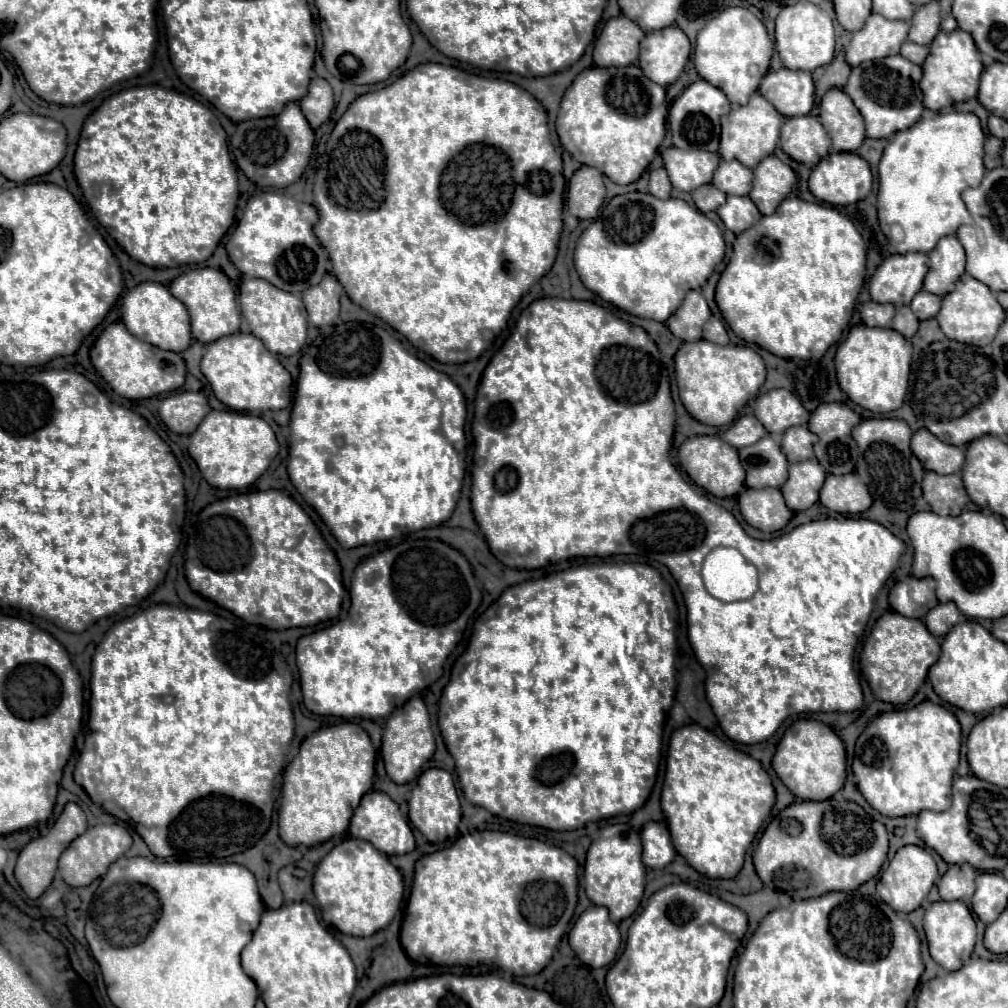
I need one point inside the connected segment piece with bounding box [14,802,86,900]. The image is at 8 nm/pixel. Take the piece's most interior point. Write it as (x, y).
(36, 865)

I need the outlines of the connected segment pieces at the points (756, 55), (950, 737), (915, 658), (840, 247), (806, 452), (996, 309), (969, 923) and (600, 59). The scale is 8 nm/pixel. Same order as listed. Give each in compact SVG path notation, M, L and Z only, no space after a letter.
M730 6L698 32L694 66L706 82L722 88L732 104L746 104L750 94L758 90L762 76L768 72L772 52L774 44L768 38L766 26L750 10Z
M920 702L908 710L896 710L880 714L872 720L856 740L856 754L852 760L852 772L858 778L858 790L866 802L882 816L916 816L922 810L942 812L950 808L952 778L958 768L960 756L960 724L956 716L940 704Z
M888 610L876 620L870 636L864 642L860 654L860 670L878 700L890 704L906 704L924 684L926 674L938 656L940 644L920 620L912 620Z
M790 196L786 198L778 210L770 216L762 216L762 220L758 220L758 224L754 224L752 228L748 228L746 232L738 234L738 244L734 240L734 254L726 266L726 270L722 272L720 276L720 282L716 286L716 302L718 302L718 308L724 316L724 320L728 322L728 326L732 328L732 332L750 342L750 344L758 344L760 348L780 356L780 358L802 358L802 360L820 360L824 356L824 352L836 344L842 336L842 330L848 326L850 318L852 318L852 312L854 312L854 304L856 304L856 298L860 294L860 288L864 284L864 274L866 274L866 248L864 248L864 240L860 236L860 232L854 228L854 224L844 216L840 214L836 208L832 206L824 206L824 204L812 204L812 202L806 202L806 200L800 200L796 196Z
M788 428L786 434L782 436L782 452L786 454L788 462L794 464L794 462L802 462L802 460L808 460L814 456L814 444L816 444L818 436L814 436L808 428Z
M968 274L960 276L956 290L942 298L942 308L936 316L946 338L958 340L964 344L974 344L974 346L990 344L994 340L1000 324L1004 322L1004 318L1006 318L1006 314L1004 314L1004 308L998 304L996 294L986 284L982 284L980 280L976 280Z
M934 902L924 914L924 932L928 940L930 956L948 972L962 968L962 964L970 962L970 954L976 944L976 924L964 902Z
M626 16L610 18L594 44L594 64L600 68L636 64L640 52L642 28Z

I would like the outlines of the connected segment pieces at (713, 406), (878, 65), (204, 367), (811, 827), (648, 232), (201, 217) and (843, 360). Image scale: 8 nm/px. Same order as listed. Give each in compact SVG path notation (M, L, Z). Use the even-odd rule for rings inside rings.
M708 340L684 342L676 356L676 382L680 390L680 400L688 414L710 426L730 424L738 410L748 402L750 396L758 394L766 380L766 366L760 354L746 346L720 346Z
M888 56L874 62L862 62L852 68L844 92L852 98L854 106L860 110L866 122L866 134L870 138L890 138L898 130L906 130L916 124L922 116L922 90L918 86L922 78L922 68L910 64L904 56Z
M238 332L208 344L200 370L210 382L216 398L236 412L260 414L266 410L282 410L294 400L292 376L254 334Z
M832 800L794 802L764 830L758 848L754 850L754 866L764 886L786 892L794 900L804 900L834 890L856 890L880 872L886 854L886 828L872 820L858 804L842 804L842 810L836 810ZM792 828L798 828L798 834L792 836Z
M630 192L612 198L602 208L600 216L582 232L574 250L576 272L588 290L596 292L602 300L614 304L620 310L656 322L666 322L676 312L678 304L682 304L688 290L700 290L722 258L722 232L698 208L678 198L658 200L642 192Z
M138 86L104 100L84 122L74 156L74 174L98 222L128 256L152 268L208 260L234 222L238 178L230 160L226 132L208 106L176 90Z
M854 326L848 338L838 346L834 364L840 388L848 398L876 414L898 410L904 404L909 391L909 376L912 360L912 344L892 328Z

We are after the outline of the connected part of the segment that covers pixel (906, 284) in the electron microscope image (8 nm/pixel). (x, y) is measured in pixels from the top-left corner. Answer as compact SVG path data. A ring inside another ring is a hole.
M910 252L910 254L894 254L894 256L888 256L878 266L878 270L874 272L874 276L870 278L868 292L870 292L872 300L878 302L878 304L890 302L894 306L906 306L906 304L910 304L910 300L914 298L914 294L922 290L922 282L924 282L926 272L928 272L928 256L926 254Z

